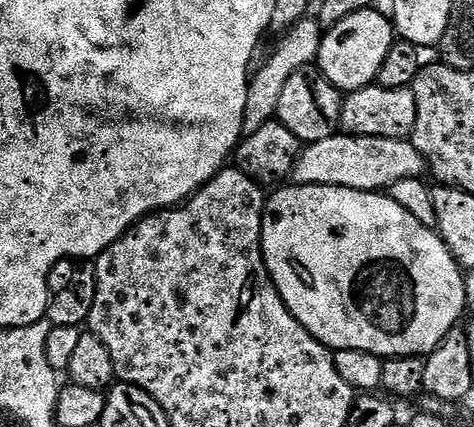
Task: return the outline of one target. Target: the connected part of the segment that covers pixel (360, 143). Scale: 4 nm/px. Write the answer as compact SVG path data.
M342 131L329 139L304 144L290 180L297 185L324 185L345 187L366 193L387 191L393 183L409 177L423 177L425 162L417 147L410 141L398 137L352 137Z

